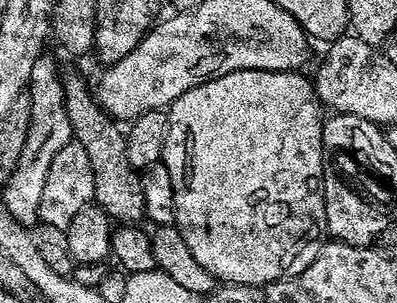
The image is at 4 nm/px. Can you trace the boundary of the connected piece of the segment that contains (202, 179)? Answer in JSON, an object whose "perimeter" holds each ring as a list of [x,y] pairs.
{"perimeter":[[[237,70],[224,76],[214,76],[209,82],[191,88],[181,98],[171,103],[167,112],[167,137],[163,147],[162,163],[169,170],[169,178],[173,178],[173,198],[175,199],[175,227],[181,238],[185,238],[185,246],[189,246],[193,258],[213,274],[216,281],[227,286],[266,286],[284,280],[290,276],[301,274],[325,243],[327,230],[325,222],[325,202],[323,201],[323,121],[324,109],[319,97],[315,94],[315,85],[310,79],[303,77],[302,71],[270,72],[269,70]]]}

